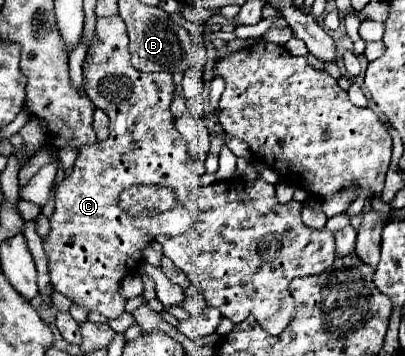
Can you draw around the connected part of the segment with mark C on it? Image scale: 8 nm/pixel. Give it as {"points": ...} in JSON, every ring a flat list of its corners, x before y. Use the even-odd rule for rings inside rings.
{"points":[[120,16,96,18,94,38,90,42,84,68,84,90,94,102,96,108,104,110,110,118,110,136,94,146,82,148,80,156,74,162,74,170,70,178,64,178,56,188,56,210,50,218,50,236,44,240,44,250,50,260,50,278,52,286,70,298,76,304,88,308,88,312,100,312,106,318,118,318,124,312,126,300,118,294,120,280,138,268,138,260,142,258,142,250,160,234,176,236,184,234,194,224,194,214,188,212,186,200,192,188,198,186,200,174,196,170,194,160,188,154,186,140,174,128,174,116,170,112,170,104,174,100,174,84,172,74,144,74,130,64,128,54,128,34,124,20],[132,184,166,184,176,190,178,204,156,218,132,218,118,208,118,196,124,188]]}

